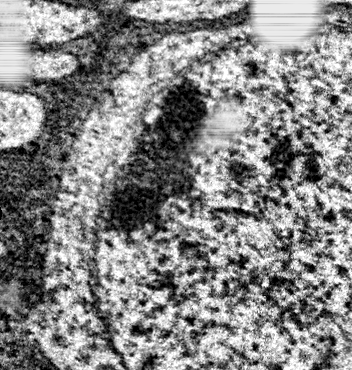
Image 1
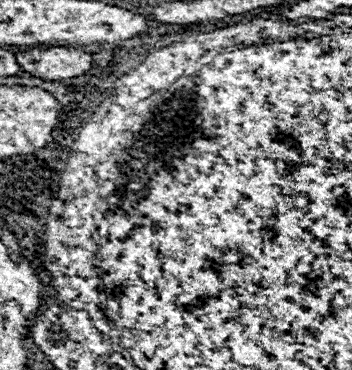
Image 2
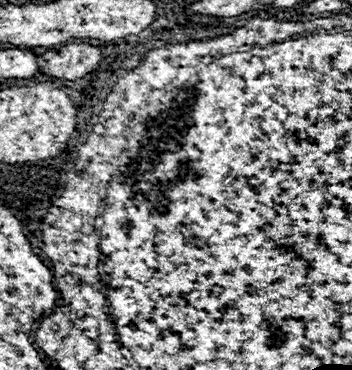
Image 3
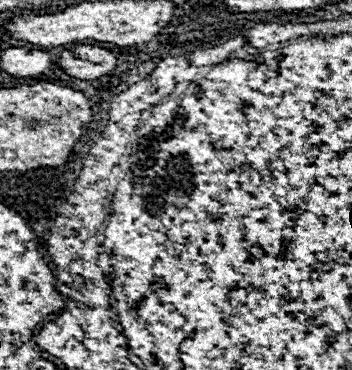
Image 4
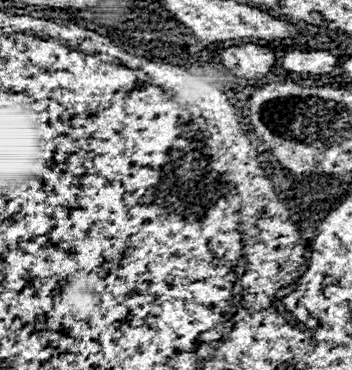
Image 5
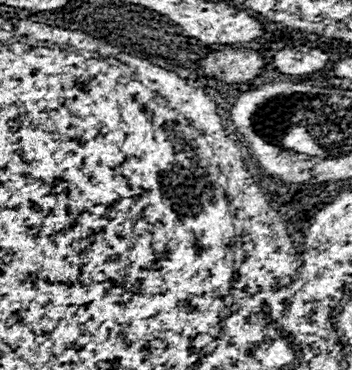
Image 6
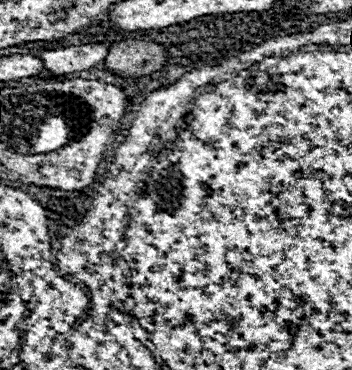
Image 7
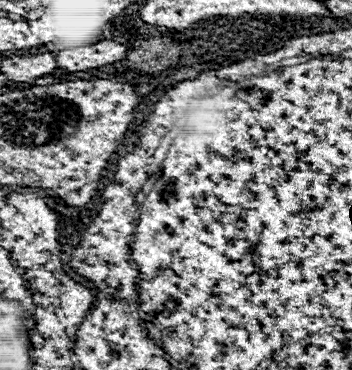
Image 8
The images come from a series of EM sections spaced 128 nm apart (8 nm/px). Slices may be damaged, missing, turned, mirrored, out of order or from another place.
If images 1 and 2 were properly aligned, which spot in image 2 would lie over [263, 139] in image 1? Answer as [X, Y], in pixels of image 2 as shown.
[264, 139]

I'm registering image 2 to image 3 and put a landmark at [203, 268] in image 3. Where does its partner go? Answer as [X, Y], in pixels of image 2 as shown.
[208, 265]

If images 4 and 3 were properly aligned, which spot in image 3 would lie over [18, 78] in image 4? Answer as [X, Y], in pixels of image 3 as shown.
[21, 79]

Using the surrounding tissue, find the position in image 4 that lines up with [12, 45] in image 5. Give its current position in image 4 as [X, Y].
[340, 49]

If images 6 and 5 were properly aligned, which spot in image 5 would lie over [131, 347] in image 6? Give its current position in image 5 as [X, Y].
[123, 349]

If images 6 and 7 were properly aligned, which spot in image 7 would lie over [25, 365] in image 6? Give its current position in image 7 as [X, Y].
[327, 366]

